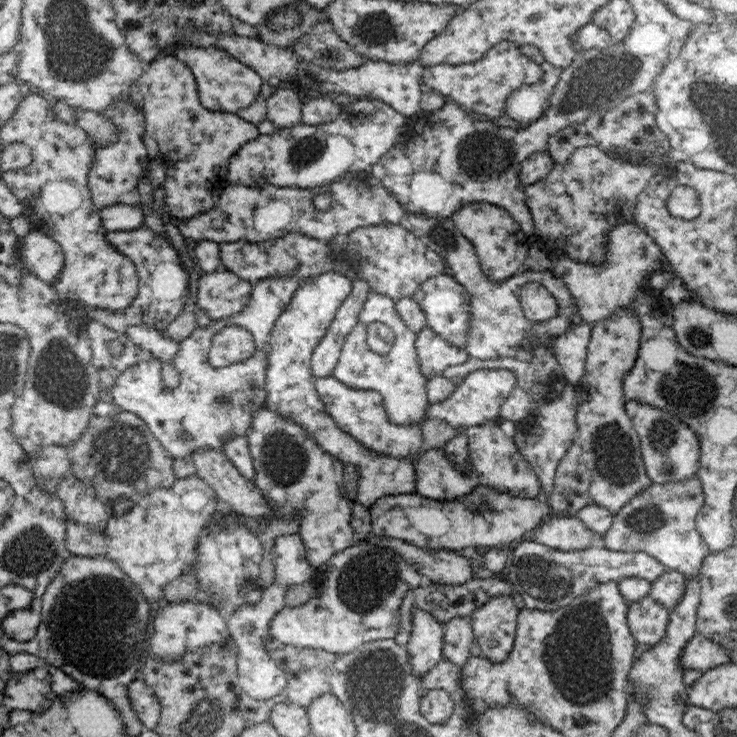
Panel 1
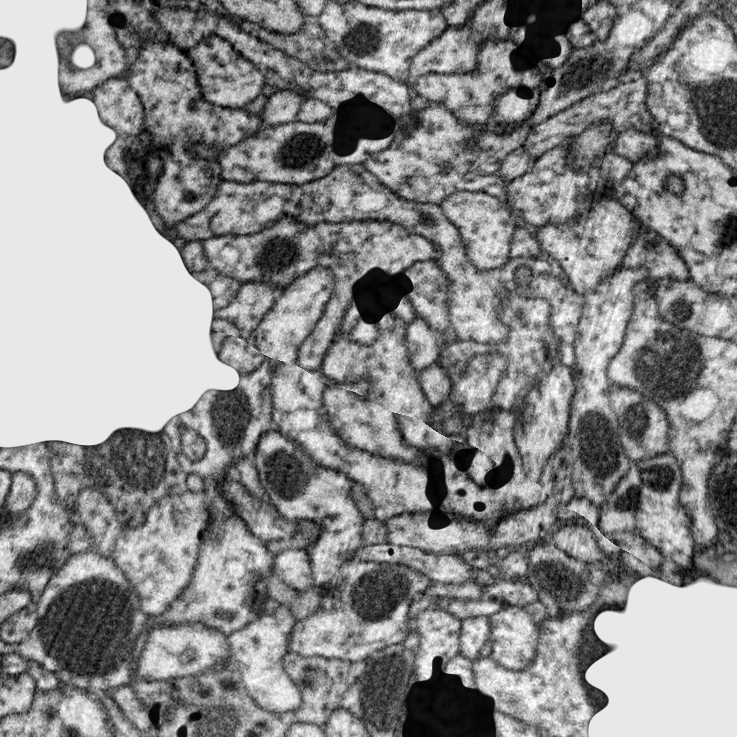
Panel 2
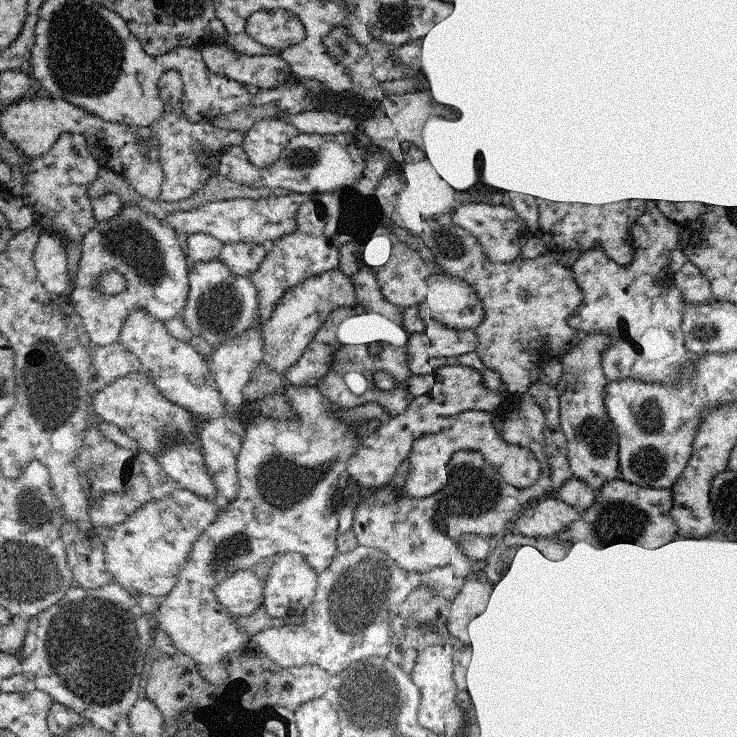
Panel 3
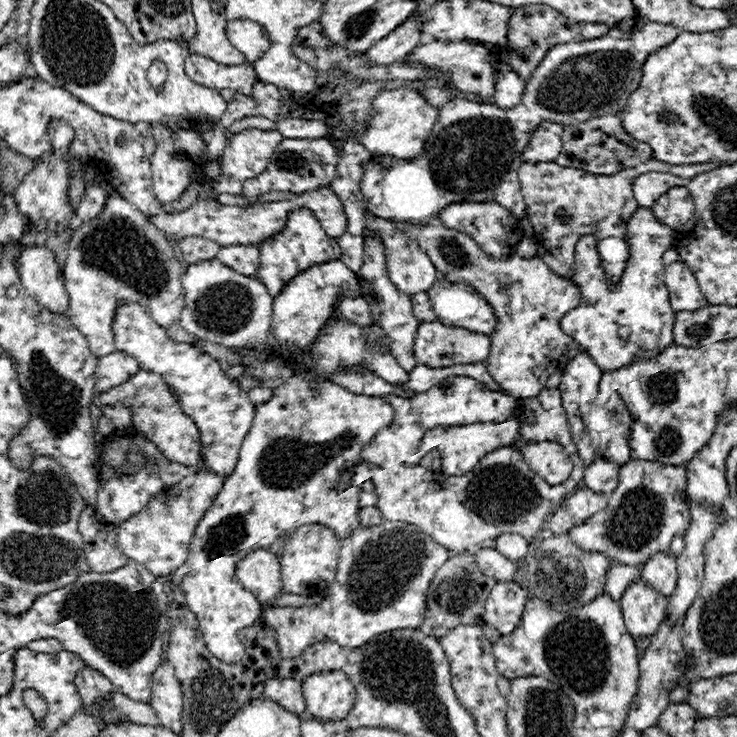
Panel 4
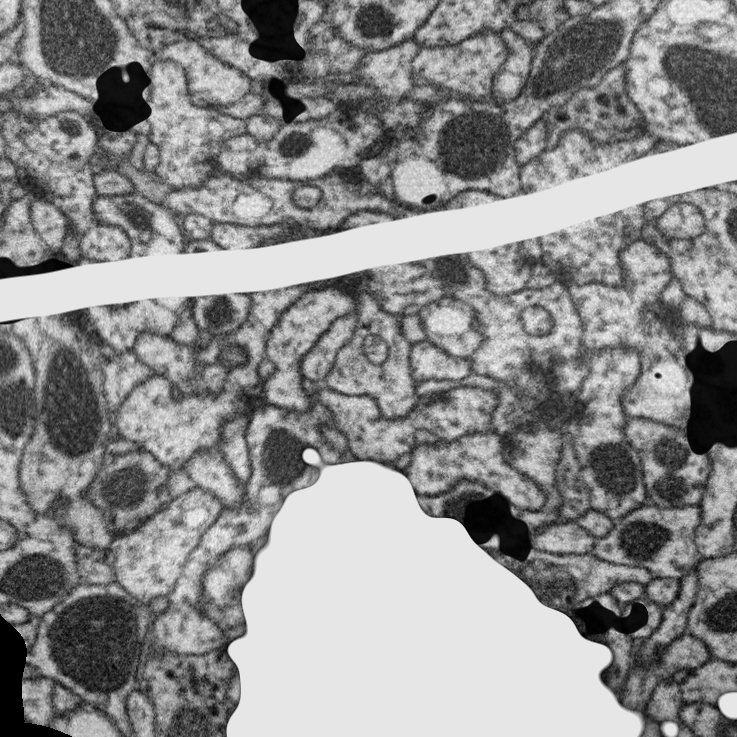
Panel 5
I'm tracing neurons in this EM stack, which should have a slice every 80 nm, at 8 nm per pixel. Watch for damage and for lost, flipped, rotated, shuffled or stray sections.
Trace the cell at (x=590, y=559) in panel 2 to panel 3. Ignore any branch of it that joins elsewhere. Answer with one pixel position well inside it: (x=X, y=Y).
(x=550, y=517)

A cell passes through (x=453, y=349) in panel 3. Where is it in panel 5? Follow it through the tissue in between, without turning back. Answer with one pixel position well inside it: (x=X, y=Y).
(x=429, y=363)

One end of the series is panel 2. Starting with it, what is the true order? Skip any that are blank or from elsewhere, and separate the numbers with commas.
2, 1, 5, 3, 4

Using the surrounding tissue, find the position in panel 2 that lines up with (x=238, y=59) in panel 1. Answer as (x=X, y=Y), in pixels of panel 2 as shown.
(x=236, y=56)

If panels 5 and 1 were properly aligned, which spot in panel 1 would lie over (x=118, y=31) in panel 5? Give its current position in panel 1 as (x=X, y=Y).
(x=118, y=40)

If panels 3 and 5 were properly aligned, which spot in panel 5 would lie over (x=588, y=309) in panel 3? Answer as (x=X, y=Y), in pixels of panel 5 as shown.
(x=594, y=339)

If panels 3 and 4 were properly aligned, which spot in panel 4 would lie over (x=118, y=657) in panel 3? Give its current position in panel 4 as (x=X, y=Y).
(x=141, y=625)

